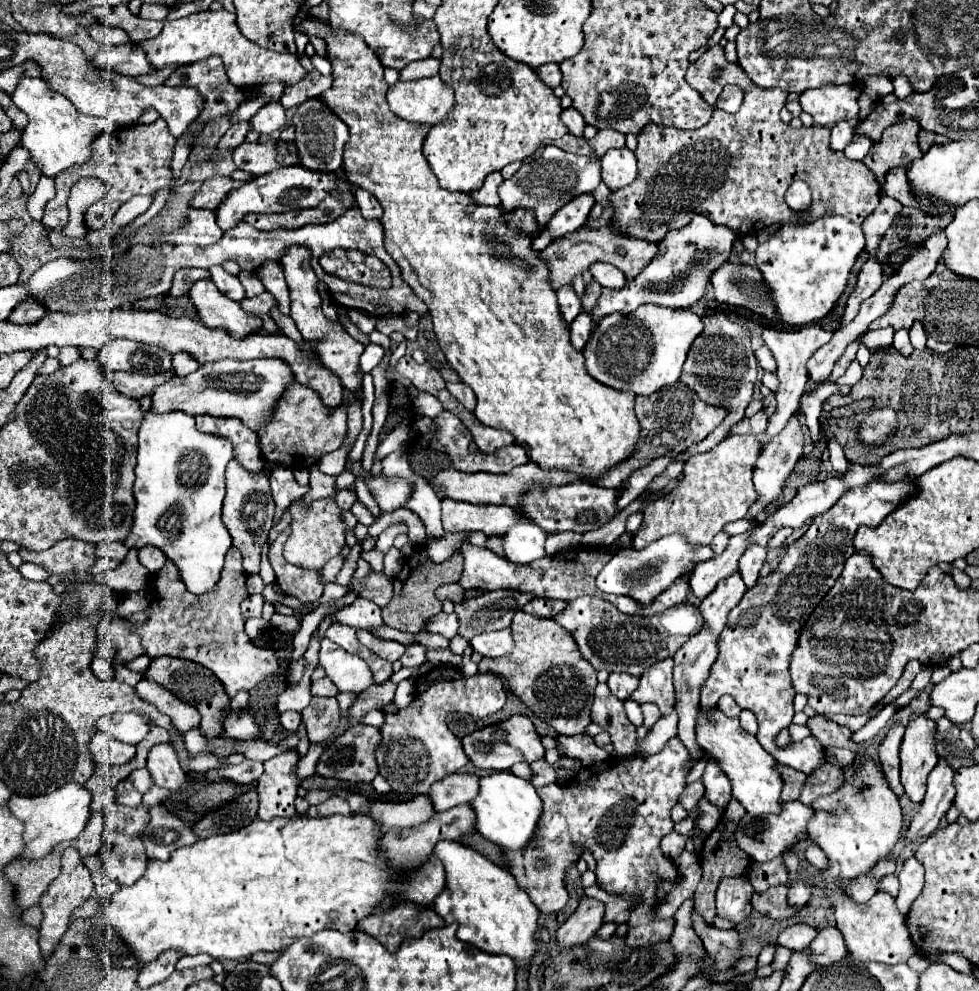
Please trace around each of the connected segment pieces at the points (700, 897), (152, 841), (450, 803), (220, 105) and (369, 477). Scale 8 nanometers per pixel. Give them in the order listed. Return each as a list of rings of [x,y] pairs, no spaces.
[[[733,798],[731,802],[729,802],[729,806],[725,808],[725,814],[723,814],[723,818],[721,818],[721,822],[719,822],[719,826],[709,834],[709,838],[703,842],[703,852],[701,852],[701,868],[703,868],[703,878],[701,878],[701,882],[699,882],[699,886],[697,886],[697,892],[695,892],[695,908],[697,908],[697,912],[707,920],[707,922],[713,922],[713,918],[715,918],[715,890],[717,890],[717,884],[719,884],[719,880],[721,878],[725,878],[725,876],[745,876],[745,872],[747,872],[747,866],[749,866],[749,856],[745,854],[745,852],[741,852],[741,848],[737,848],[737,844],[735,844],[735,838],[733,838],[733,834],[735,834],[735,826],[737,826],[737,822],[741,820],[741,816],[745,814],[745,810],[743,810],[743,806]]]
[[[163,806],[149,808],[151,822],[147,826],[147,832],[143,834],[145,850],[149,858],[157,860],[169,860],[171,852],[189,844],[195,844],[199,836],[187,826],[181,818],[165,810]]]
[[[449,774],[445,780],[439,780],[429,790],[429,798],[433,802],[433,808],[439,812],[449,810],[457,804],[467,804],[477,796],[479,778],[477,774]]]
[[[211,56],[201,62],[181,66],[167,82],[167,86],[191,86],[197,88],[205,100],[205,108],[201,110],[201,120],[207,124],[215,122],[215,118],[235,112],[239,104],[245,100],[243,92],[229,84],[221,58]]]
[[[345,462],[345,470],[355,474],[355,478],[363,478],[367,490],[373,494],[375,502],[381,508],[381,514],[393,514],[399,508],[405,508],[407,500],[409,500],[409,480],[401,480],[401,476],[393,476],[389,480],[385,480],[385,474],[371,474],[365,472],[359,462]]]

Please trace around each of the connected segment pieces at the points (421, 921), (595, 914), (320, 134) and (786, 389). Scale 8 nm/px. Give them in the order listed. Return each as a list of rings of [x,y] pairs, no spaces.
[[[401,904],[383,914],[367,916],[359,922],[359,930],[373,936],[389,952],[395,952],[403,940],[421,938],[429,928],[443,926],[445,922],[429,908],[423,912],[415,904]]]
[[[583,898],[573,912],[573,916],[557,930],[557,940],[561,948],[583,944],[595,936],[595,932],[605,924],[605,904],[595,898]]]
[[[309,98],[297,108],[297,114],[293,116],[293,126],[295,126],[295,134],[297,134],[295,144],[297,144],[297,152],[299,152],[299,164],[303,168],[313,168],[317,172],[341,170],[343,146],[349,138],[349,130],[345,128],[343,120],[337,120],[337,116],[333,112],[329,112],[329,108],[321,100]]]
[[[805,324],[803,328],[791,332],[791,330],[777,330],[777,328],[765,328],[763,330],[763,340],[769,346],[769,350],[773,352],[775,360],[777,360],[777,378],[779,378],[779,388],[775,390],[775,400],[777,400],[777,408],[769,418],[769,426],[765,436],[761,438],[763,446],[771,442],[771,438],[781,432],[789,420],[789,416],[797,410],[805,382],[807,382],[807,372],[805,372],[805,364],[807,360],[813,356],[815,350],[819,350],[823,344],[827,344],[831,340],[831,332],[823,330],[819,324]]]

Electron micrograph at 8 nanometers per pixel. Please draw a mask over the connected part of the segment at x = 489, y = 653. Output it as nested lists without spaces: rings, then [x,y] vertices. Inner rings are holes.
[[[505,628],[501,632],[485,632],[481,636],[475,636],[471,640],[471,646],[475,652],[479,652],[485,658],[499,658],[513,648],[513,634],[511,628]]]

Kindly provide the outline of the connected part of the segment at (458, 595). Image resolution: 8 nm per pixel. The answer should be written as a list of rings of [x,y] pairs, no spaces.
[[[445,584],[445,586],[439,586],[437,588],[437,598],[441,602],[445,600],[451,600],[451,602],[461,602],[463,600],[463,588],[459,584]]]

